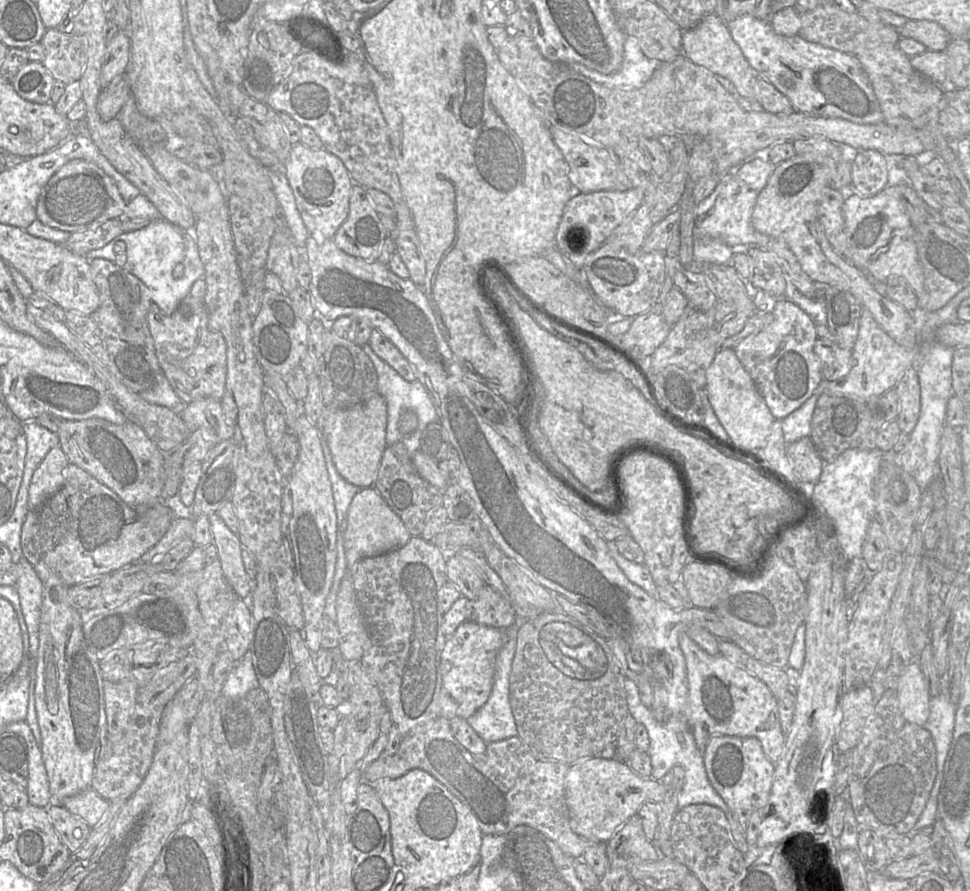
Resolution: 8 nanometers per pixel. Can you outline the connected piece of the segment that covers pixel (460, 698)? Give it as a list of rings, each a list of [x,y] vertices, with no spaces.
[[[474,622],[460,624],[454,634],[447,637],[441,653],[439,717],[467,719],[484,705],[492,690],[496,657],[504,642],[504,630]]]

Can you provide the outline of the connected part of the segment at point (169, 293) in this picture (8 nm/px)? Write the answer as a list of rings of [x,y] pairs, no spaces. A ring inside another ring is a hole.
[[[163,218],[153,221],[142,229],[123,232],[104,247],[89,251],[85,257],[89,261],[103,258],[114,262],[116,254],[113,247],[116,241],[122,241],[126,244],[127,260],[123,269],[135,275],[147,286],[152,302],[164,314],[174,312],[179,302],[190,293],[193,283],[204,276],[204,265],[199,255],[193,231],[185,230]],[[176,264],[184,266],[183,275],[180,278],[173,276],[173,269]]]

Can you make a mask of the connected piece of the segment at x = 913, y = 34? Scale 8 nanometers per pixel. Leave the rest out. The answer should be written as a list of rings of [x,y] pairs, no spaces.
[[[907,20],[898,33],[900,37],[920,42],[931,51],[945,51],[952,39],[938,23],[928,20]]]

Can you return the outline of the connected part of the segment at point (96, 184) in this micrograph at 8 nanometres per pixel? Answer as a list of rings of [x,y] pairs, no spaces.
[[[73,159],[64,164],[43,186],[39,195],[36,215],[43,224],[66,231],[82,232],[102,223],[124,218],[126,202],[113,180],[95,163]]]

